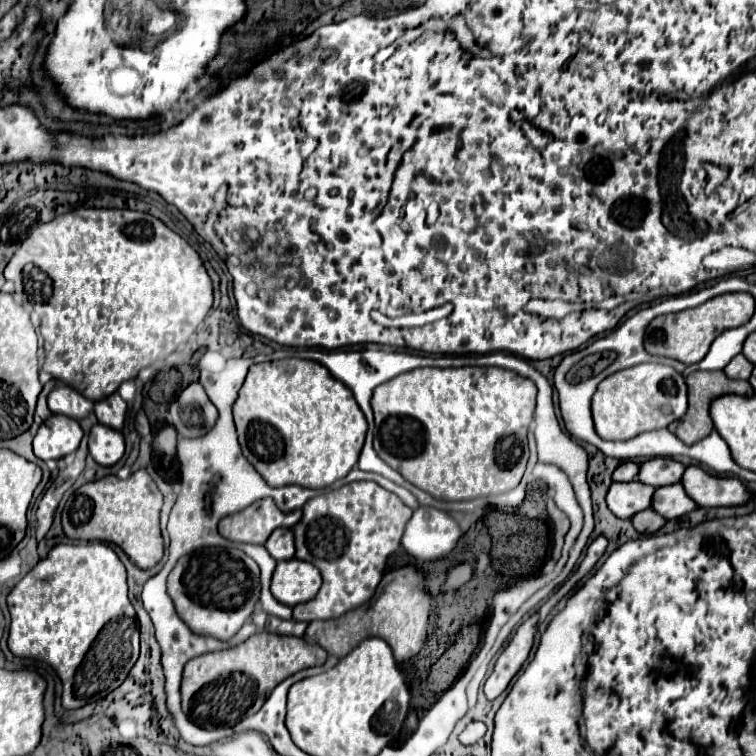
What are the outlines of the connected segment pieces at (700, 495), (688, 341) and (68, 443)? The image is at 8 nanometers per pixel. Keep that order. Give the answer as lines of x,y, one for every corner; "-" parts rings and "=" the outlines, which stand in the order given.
697,465
685,469
681,483
699,507
743,505
751,497
737,477
713,477
=
725,293
705,301
699,307
655,317
645,331
643,345
651,355
677,359
685,365
699,363
707,355
717,335
721,335
725,329
745,325
753,317
753,313
755,313
755,299
749,293
=
51,415
33,439
33,453
43,461
61,459
79,447
81,437
83,429
77,421
63,415

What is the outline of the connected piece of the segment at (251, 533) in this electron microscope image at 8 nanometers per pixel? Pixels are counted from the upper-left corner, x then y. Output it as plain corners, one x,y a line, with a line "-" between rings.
259,499
247,509
219,521
221,535
235,543
265,543
273,529
289,527
293,515
281,513
273,499

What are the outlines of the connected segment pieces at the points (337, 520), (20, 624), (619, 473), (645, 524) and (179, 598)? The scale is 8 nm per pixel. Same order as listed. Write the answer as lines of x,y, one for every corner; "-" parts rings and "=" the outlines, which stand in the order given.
373,481
349,483
349,485
343,485
329,493
321,493
321,495
313,497
311,501
307,501
307,505
303,507
301,521
293,527
295,547
297,547
295,557
301,561
307,561
307,563
313,563
321,571
323,585
321,585
319,593
315,595
315,599
293,607
293,619
307,621
307,623
311,623
315,619
333,619
333,617
341,617
343,613
367,603
373,597
379,581
383,579
387,559
401,545
403,529
405,529
407,521
411,519
411,513
413,511
399,497
395,497
391,491
385,491
381,485
377,485
=
90,541
78,545
53,547
47,559
39,561
11,589
11,593
7,595
7,605
11,613
11,627
9,627
11,653
17,657
43,659
55,667
55,671
63,681
65,709
77,709
109,695
125,681
125,677
129,675
129,671
133,669
139,657
139,623
137,623
135,609
127,597
125,565
106,542
=
623,461
611,475
613,481
633,481
639,473
639,465
635,461
=
653,509
635,513
631,521
633,521
633,527
635,527
639,533
643,533
643,535
657,533
657,531
663,527
663,523
665,523
665,519
663,519
661,515
657,515
=
203,547
177,561
167,579
167,593
179,617
193,633
231,639
255,611
259,601
259,567
235,547

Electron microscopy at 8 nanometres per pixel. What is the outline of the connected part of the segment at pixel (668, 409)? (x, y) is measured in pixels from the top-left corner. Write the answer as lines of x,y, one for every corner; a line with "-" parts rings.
641,363
637,367
617,371
605,377
605,381
599,383
593,395
595,431
601,439
609,439
609,441
627,441
627,439
637,437
639,433
667,427
669,423
677,421
685,411
687,411
687,385
685,385
683,375
677,373
673,367
659,365
659,363

